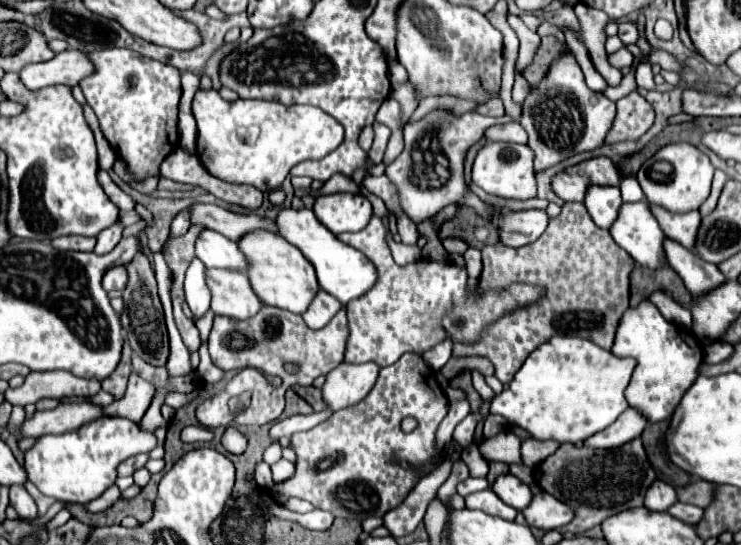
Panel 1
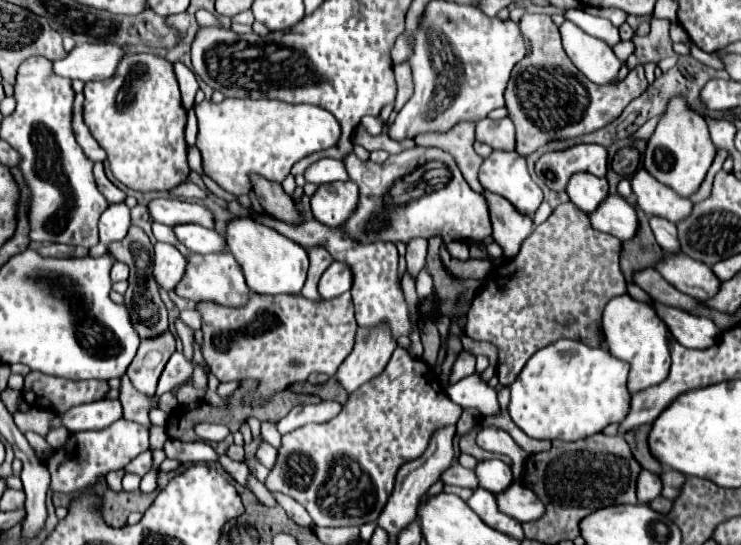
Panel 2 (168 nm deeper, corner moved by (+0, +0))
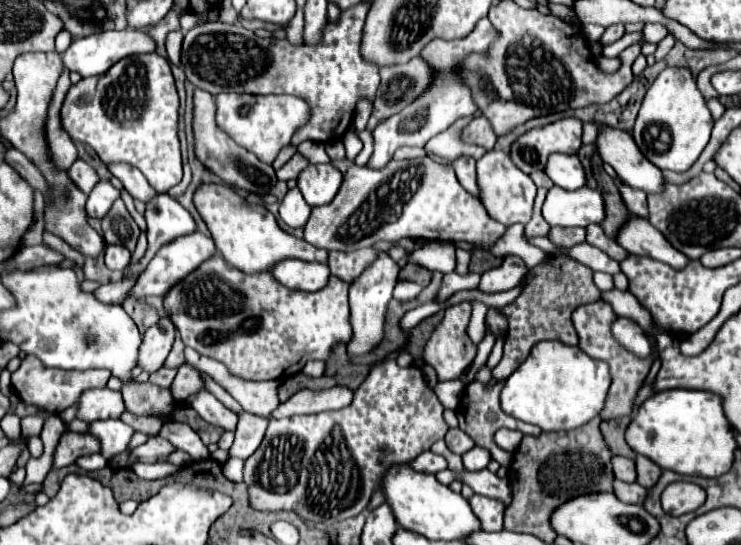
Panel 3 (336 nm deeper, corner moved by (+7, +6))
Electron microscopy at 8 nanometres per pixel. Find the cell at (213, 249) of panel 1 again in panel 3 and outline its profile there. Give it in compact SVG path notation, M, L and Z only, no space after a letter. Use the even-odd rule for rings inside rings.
M158 194L158 198L154 198L154 202L148 202L144 218L146 218L146 226L148 226L148 250L142 260L128 264L124 268L126 278L140 274L148 266L150 256L154 256L154 252L162 244L196 230L196 224L192 220L192 216L188 214L188 210L176 198L172 198L168 194Z

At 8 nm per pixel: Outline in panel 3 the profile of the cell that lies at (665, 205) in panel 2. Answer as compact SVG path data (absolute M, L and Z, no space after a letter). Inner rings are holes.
M602 124L596 126L598 126L598 138L594 142L596 150L602 156L602 160L616 170L618 178L624 184L640 188L648 194L662 192L666 184L662 172L650 160L644 158L632 134L612 126L602 126Z

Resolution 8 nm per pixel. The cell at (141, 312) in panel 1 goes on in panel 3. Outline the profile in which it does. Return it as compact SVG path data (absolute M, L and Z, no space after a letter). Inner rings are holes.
M120 198L110 208L110 214L106 214L106 218L102 218L102 234L104 234L106 242L124 244L130 250L136 248L140 228L132 220L132 216L128 214L128 210Z

